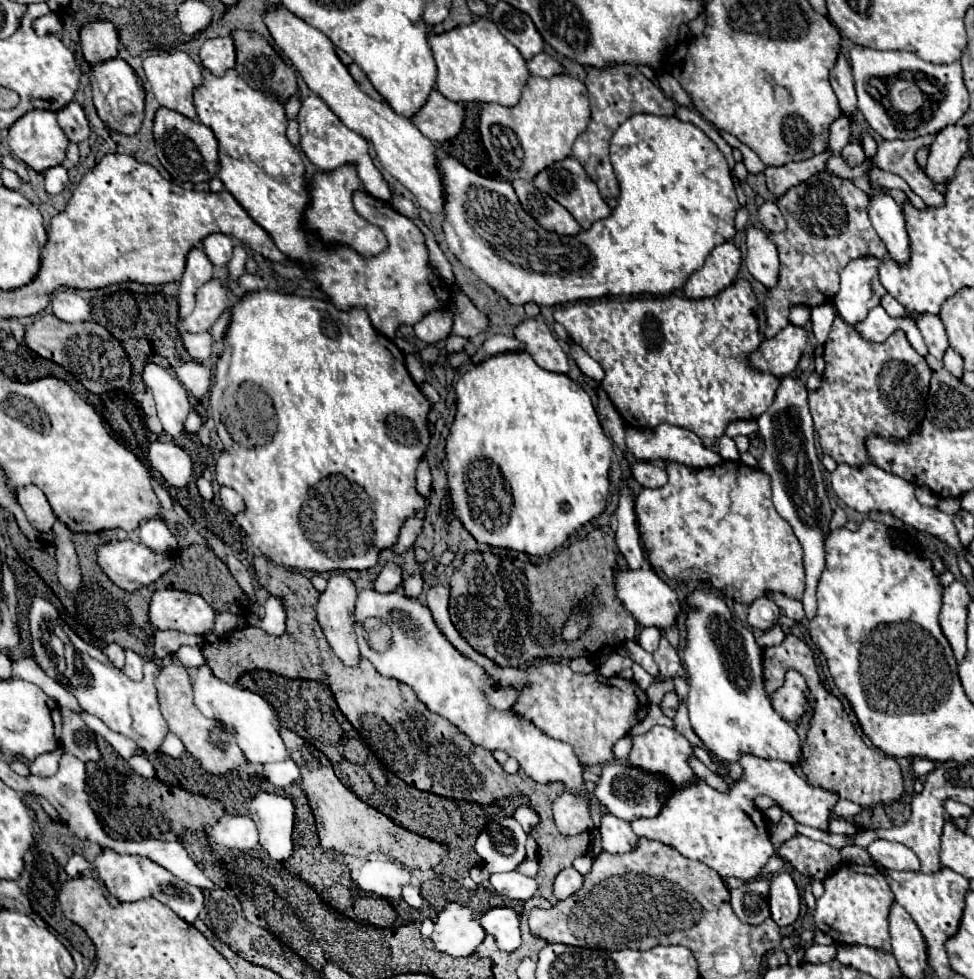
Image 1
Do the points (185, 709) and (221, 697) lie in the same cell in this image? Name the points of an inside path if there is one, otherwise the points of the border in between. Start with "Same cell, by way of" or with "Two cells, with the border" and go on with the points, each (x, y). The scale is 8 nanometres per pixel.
Two cells, with the border (192, 676), (192, 693), (196, 707), (206, 717), (218, 719), (233, 735)

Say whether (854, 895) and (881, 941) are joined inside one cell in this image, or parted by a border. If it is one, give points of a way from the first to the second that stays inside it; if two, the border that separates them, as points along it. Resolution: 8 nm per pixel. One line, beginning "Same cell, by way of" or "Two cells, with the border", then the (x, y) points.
Same cell, by way of (873, 933)

